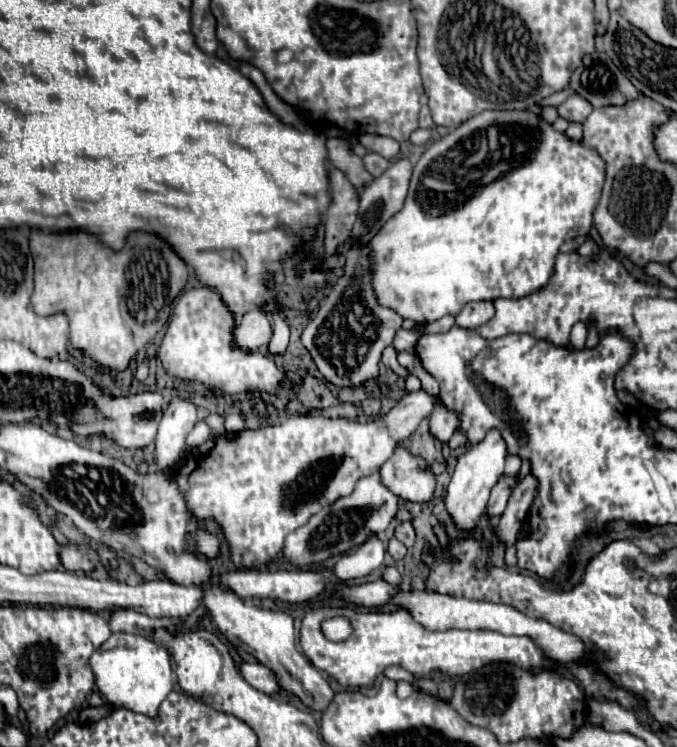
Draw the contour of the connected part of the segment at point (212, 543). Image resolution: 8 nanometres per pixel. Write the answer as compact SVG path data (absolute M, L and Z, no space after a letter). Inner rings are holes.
M196 530L194 532L194 540L196 540L196 550L208 558L218 556L218 538L214 534L208 534L204 530Z

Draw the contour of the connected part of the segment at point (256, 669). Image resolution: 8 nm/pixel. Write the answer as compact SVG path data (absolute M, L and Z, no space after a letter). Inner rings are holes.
M244 662L240 666L240 674L244 674L244 680L250 686L258 688L264 694L278 694L280 692L280 684L276 680L276 674L268 666L264 666L260 662L252 662L252 664Z

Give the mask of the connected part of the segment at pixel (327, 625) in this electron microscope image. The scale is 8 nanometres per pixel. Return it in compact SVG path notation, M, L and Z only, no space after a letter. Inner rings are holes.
M332 616L322 622L322 632L332 642L344 642L354 630L352 630L352 622L346 616Z

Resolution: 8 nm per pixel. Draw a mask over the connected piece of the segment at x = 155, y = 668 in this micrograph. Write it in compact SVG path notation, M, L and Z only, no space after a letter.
M118 632L112 634L92 656L90 666L94 670L96 686L106 702L114 708L128 708L132 712L158 720L160 704L174 688L174 670L170 654L164 646L152 642L146 636Z

